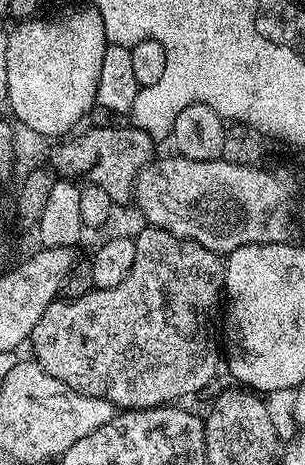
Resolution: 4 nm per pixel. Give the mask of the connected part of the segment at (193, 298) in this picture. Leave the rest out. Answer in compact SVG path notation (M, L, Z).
M144 226L140 233L135 233L136 253L134 254L134 266L130 266L130 274L118 282L113 288L93 288L91 292L82 294L77 300L65 300L57 298L46 306L42 318L38 318L38 326L34 326L30 337L32 344L31 355L36 363L46 370L58 382L70 386L70 390L78 390L78 394L86 394L90 398L102 398L106 402L115 404L122 410L137 410L139 408L159 408L180 402L183 396L192 396L200 392L216 376L216 371L222 368L222 344L218 339L218 324L216 328L216 315L222 312L222 297L224 296L224 266L225 261L221 253L206 250L193 240L187 240L181 236L170 234L161 228Z

